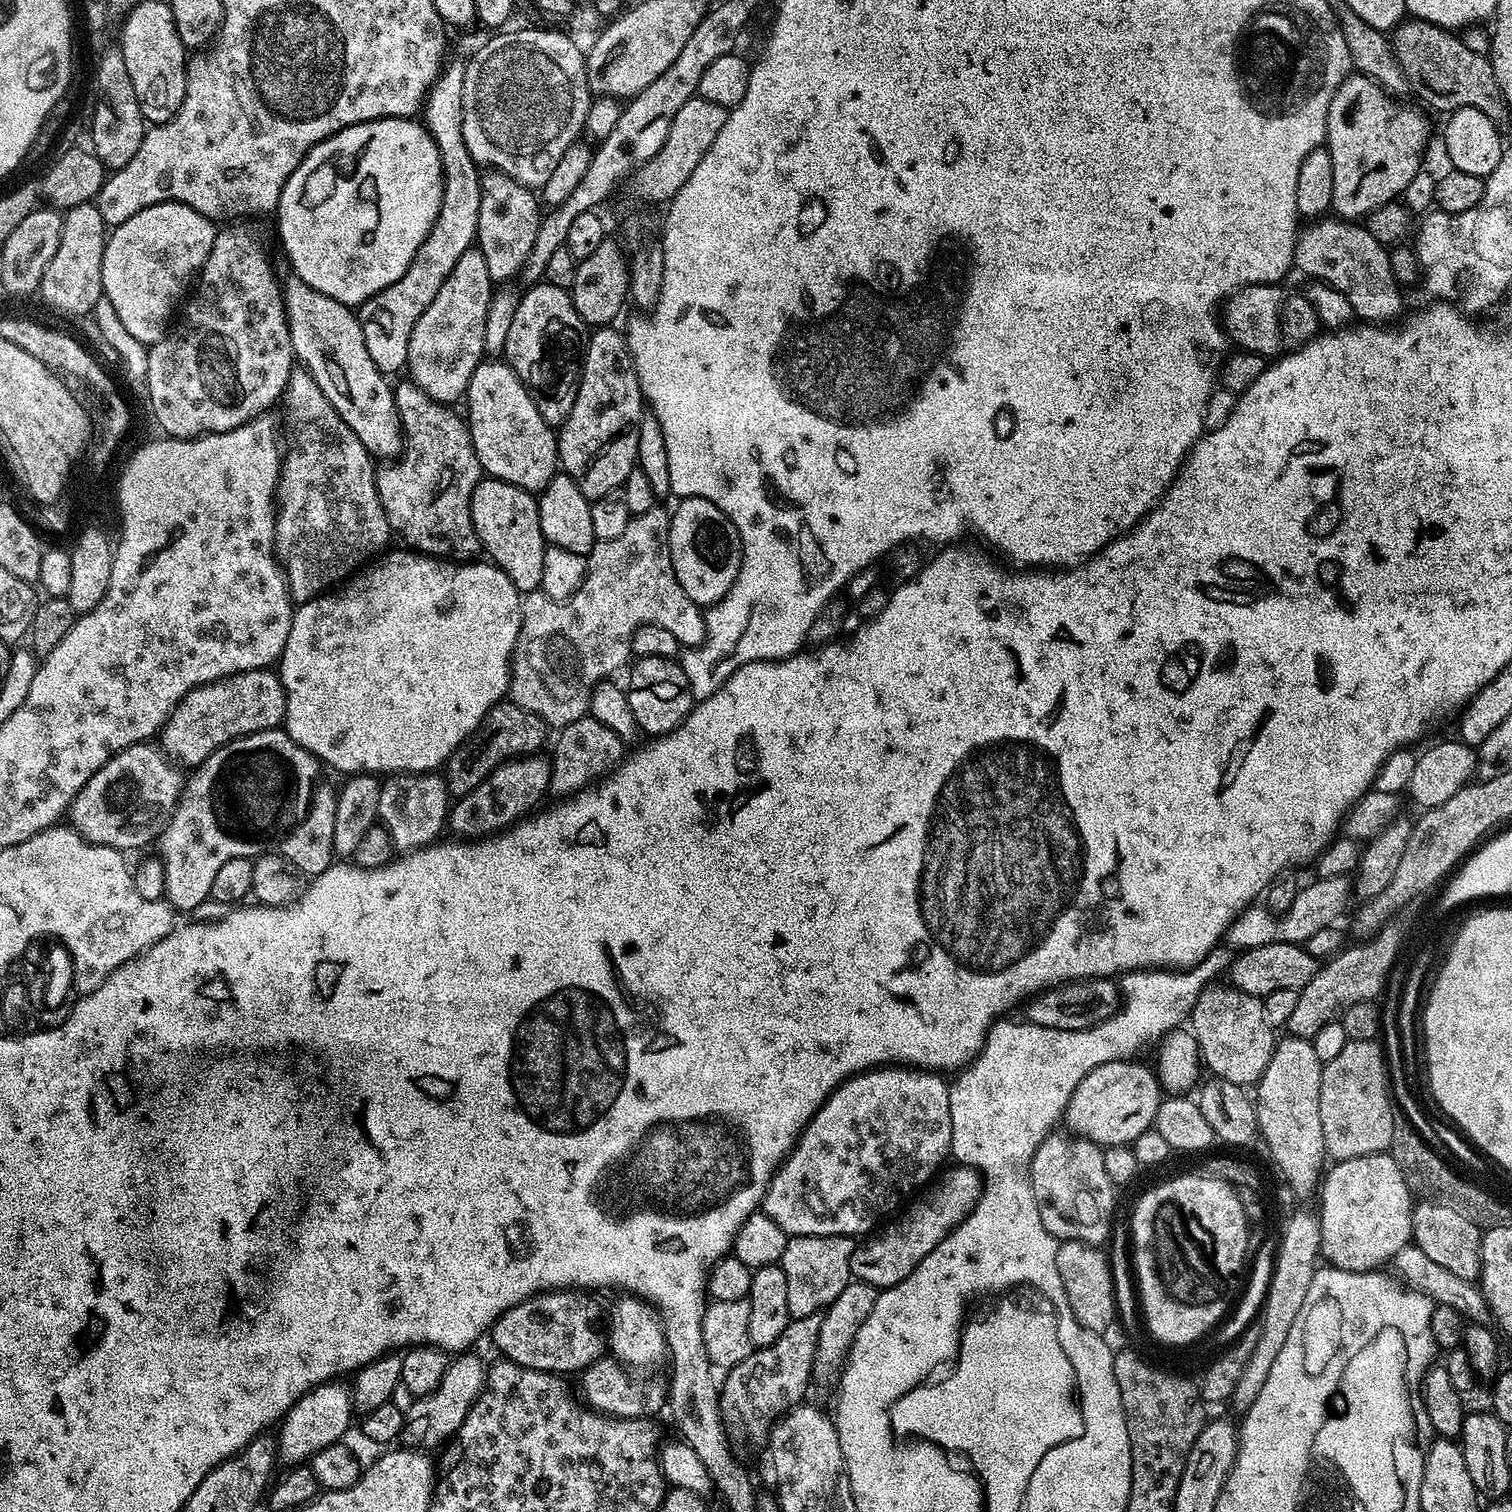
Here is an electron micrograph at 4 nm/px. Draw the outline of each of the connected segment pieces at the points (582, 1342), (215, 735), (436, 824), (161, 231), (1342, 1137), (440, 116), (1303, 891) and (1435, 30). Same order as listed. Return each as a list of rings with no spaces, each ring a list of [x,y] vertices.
[[[584,1290],[538,1292],[497,1318],[490,1329],[492,1344],[503,1359],[523,1368],[579,1374],[606,1352],[606,1320],[600,1317],[600,1304],[592,1296]]]
[[[255,668],[190,690],[190,694],[186,694],[179,706],[168,715],[167,722],[158,733],[158,744],[177,765],[195,766],[210,758],[214,750],[236,740],[239,736],[249,736],[262,730],[281,727],[285,714],[286,694],[279,675],[268,668]]]
[[[405,772],[392,774],[381,783],[378,798],[379,823],[390,834],[392,847],[397,853],[415,852],[417,848],[427,848],[437,839],[440,831],[445,831],[450,811],[450,793],[443,775],[436,772]]]
[[[177,200],[155,204],[146,210],[138,210],[134,218],[126,218],[126,222],[115,225],[109,231],[108,238],[104,241],[102,258],[103,296],[110,300],[119,321],[126,326],[127,333],[131,337],[151,346],[165,336],[174,320],[172,307],[184,291],[187,293],[193,287],[200,269],[204,267],[206,258],[210,254],[210,246],[214,246],[217,231],[214,221]]]
[[[1379,1039],[1367,1040],[1366,1042],[1358,1042],[1357,1040],[1349,1040],[1346,1046],[1342,1046],[1338,1058],[1330,1058],[1330,1062],[1326,1062],[1322,1070],[1322,1086],[1318,1086],[1318,1114],[1322,1114],[1322,1138],[1324,1139],[1325,1153],[1330,1154],[1333,1161],[1349,1160],[1350,1158],[1362,1158],[1363,1156],[1378,1156],[1387,1153],[1392,1147],[1392,1139],[1394,1138],[1394,1114],[1397,1109],[1394,1107],[1392,1099],[1392,1089],[1388,1079],[1388,1062],[1384,1058],[1384,1049]]]
[[[445,63],[428,95],[424,97],[422,107],[422,123],[434,138],[442,158],[444,189],[438,218],[434,218],[434,226],[426,242],[418,246],[418,254],[414,254],[412,265],[404,269],[402,278],[386,286],[386,290],[374,294],[358,308],[366,350],[374,366],[378,366],[378,370],[385,374],[393,374],[399,368],[401,371],[407,365],[414,322],[418,322],[418,318],[422,318],[422,310],[434,302],[438,290],[442,290],[442,282],[450,278],[450,270],[454,270],[458,258],[462,258],[462,254],[466,254],[466,250],[476,244],[482,172],[474,158],[470,158],[470,150],[466,150],[466,138],[462,138],[463,89],[464,64]]]
[[[1348,876],[1334,878],[1316,878],[1313,884],[1306,883],[1299,889],[1293,904],[1285,912],[1275,914],[1267,905],[1251,904],[1244,908],[1232,920],[1232,924],[1225,932],[1227,943],[1238,950],[1253,948],[1258,945],[1269,945],[1270,942],[1286,942],[1287,944],[1303,945],[1317,930],[1335,925],[1336,919],[1344,912],[1348,904],[1348,895],[1354,892]]]
[[[1408,18],[1405,21],[1405,24],[1395,25],[1390,43],[1408,80],[1409,89],[1413,93],[1416,91],[1430,107],[1443,114],[1451,114],[1460,108],[1473,108],[1482,110],[1482,114],[1494,121],[1503,121],[1506,115],[1504,95],[1494,78],[1491,59],[1470,50],[1455,31],[1439,28],[1425,20]]]

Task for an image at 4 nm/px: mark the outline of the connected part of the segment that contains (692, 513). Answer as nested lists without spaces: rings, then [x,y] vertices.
[[[686,496],[677,504],[680,505],[671,509],[668,521],[668,545],[678,586],[686,590],[686,598],[694,603],[714,605],[728,593],[730,586],[734,586],[740,573],[744,557],[740,535],[734,522],[730,522],[714,502],[706,502],[706,498]]]

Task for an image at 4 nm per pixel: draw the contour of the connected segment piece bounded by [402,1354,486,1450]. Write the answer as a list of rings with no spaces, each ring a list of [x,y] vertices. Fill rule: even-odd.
[[[460,1354],[449,1363],[446,1374],[442,1376],[442,1382],[438,1390],[434,1390],[429,1396],[419,1397],[414,1406],[404,1413],[403,1443],[414,1449],[433,1450],[439,1444],[444,1444],[448,1439],[459,1433],[462,1422],[466,1422],[466,1416],[474,1406],[474,1402],[486,1387],[486,1364],[483,1364],[472,1354]]]

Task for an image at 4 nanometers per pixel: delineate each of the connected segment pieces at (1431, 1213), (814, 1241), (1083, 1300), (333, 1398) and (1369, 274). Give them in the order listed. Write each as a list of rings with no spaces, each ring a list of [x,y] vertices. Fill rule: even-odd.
[[[1424,1198],[1421,1204],[1419,1201],[1412,1209],[1412,1240],[1415,1247],[1426,1254],[1426,1258],[1438,1262],[1438,1266],[1446,1266],[1450,1274],[1473,1282],[1479,1281],[1482,1229],[1470,1222],[1470,1218],[1466,1218],[1460,1209],[1431,1198]]]
[[[790,1236],[788,1238],[786,1254],[782,1254],[779,1266],[786,1274],[786,1291],[793,1320],[823,1313],[854,1280],[853,1247],[854,1240],[850,1236]]]
[[[1066,1240],[1058,1243],[1058,1274],[1062,1274],[1062,1286],[1074,1310],[1074,1318],[1086,1330],[1107,1333],[1112,1320],[1117,1319],[1115,1284],[1112,1281],[1112,1270],[1109,1264],[1109,1253],[1103,1247],[1094,1244],[1083,1244],[1077,1240]]]
[[[344,1382],[319,1384],[310,1390],[284,1416],[278,1428],[278,1460],[284,1466],[300,1466],[311,1461],[318,1450],[326,1450],[326,1446],[339,1444],[345,1439],[348,1427],[352,1424],[354,1409],[352,1393]]]
[[[1313,219],[1309,228],[1299,229],[1294,250],[1295,271],[1305,272],[1312,276],[1308,278],[1313,281],[1329,284],[1338,290],[1342,298],[1354,306],[1361,321],[1377,326],[1395,321],[1405,311],[1404,296],[1400,293],[1401,285],[1390,266],[1389,249],[1378,242],[1378,238],[1374,238],[1374,234],[1370,234],[1363,223],[1328,219]]]

